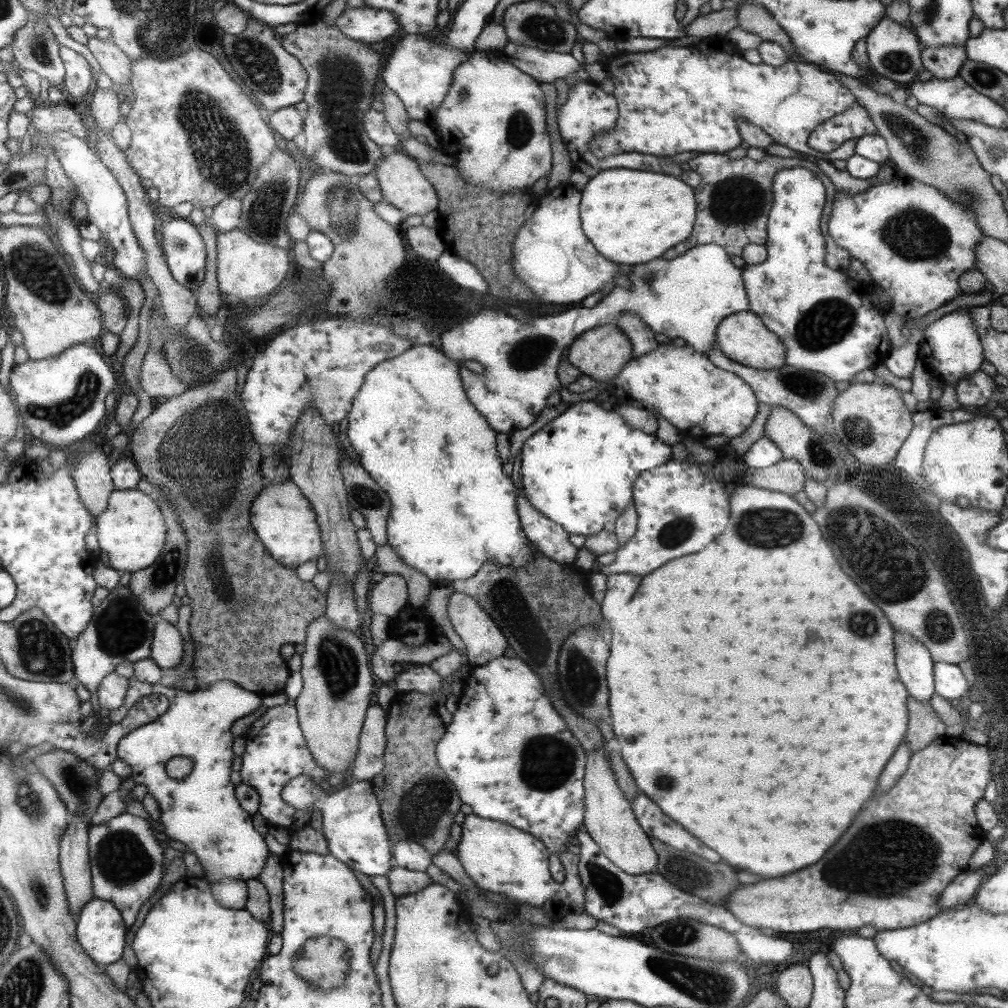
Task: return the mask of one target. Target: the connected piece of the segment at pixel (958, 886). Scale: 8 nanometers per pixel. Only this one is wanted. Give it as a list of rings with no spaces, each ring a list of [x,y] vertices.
[[[982,869],[967,871],[965,874],[960,874],[946,886],[945,892],[941,894],[938,906],[944,908],[953,908],[957,904],[964,904],[970,898],[974,898],[978,888],[986,882],[987,877]]]

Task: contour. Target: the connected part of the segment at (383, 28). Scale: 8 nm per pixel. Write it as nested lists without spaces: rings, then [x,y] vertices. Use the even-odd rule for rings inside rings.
[[[362,7],[346,8],[336,19],[335,26],[356,42],[372,44],[396,34],[401,23],[398,22],[398,16],[390,10]]]

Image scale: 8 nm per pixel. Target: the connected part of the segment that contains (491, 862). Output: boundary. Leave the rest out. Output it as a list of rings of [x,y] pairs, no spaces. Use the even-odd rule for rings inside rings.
[[[477,815],[461,817],[462,840],[457,855],[466,875],[480,888],[500,894],[520,904],[548,908],[556,925],[566,914],[585,914],[586,888],[579,871],[580,856],[570,851],[561,853],[565,865],[565,880],[558,883],[549,872],[550,850],[534,835],[509,826],[508,823],[484,820]]]

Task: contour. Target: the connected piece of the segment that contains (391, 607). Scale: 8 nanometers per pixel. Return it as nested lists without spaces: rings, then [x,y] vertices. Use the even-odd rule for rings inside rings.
[[[385,575],[377,583],[373,583],[368,608],[375,614],[395,617],[408,603],[408,587],[406,579],[400,575]]]

